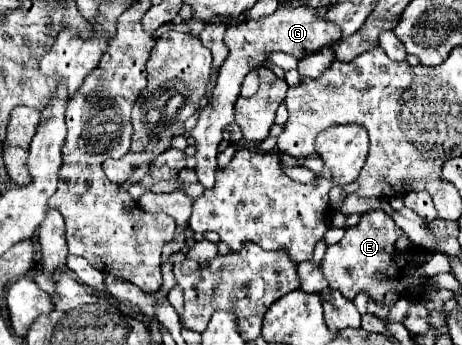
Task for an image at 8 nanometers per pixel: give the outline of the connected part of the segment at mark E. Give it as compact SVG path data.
M371 210L367 212L361 222L353 228L347 228L345 238L333 246L327 248L325 258L321 262L321 272L325 280L329 282L329 288L339 290L347 300L353 300L359 292L369 292L373 300L383 302L383 296L391 290L401 296L419 298L421 292L433 290L429 280L415 280L415 270L419 268L417 260L417 248L413 246L405 264L399 264L399 276L395 276L395 240L403 234L401 228L395 226L395 222L383 212L383 210Z

